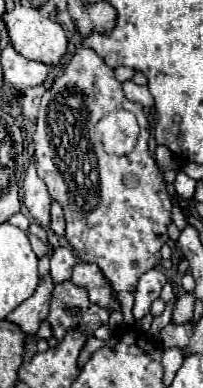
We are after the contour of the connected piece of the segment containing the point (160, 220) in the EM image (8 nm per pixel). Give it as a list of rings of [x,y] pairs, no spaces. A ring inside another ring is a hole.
[[[81,47],[75,51],[75,55],[69,59],[69,63],[61,69],[61,75],[55,79],[53,87],[45,91],[39,107],[37,117],[37,129],[33,135],[33,149],[37,159],[37,173],[49,187],[49,193],[55,201],[63,205],[65,219],[67,219],[67,231],[65,237],[69,245],[77,251],[81,261],[85,263],[97,263],[109,283],[113,283],[113,289],[123,305],[123,317],[129,325],[133,325],[133,289],[137,285],[137,279],[159,265],[161,261],[161,247],[167,243],[167,225],[171,223],[171,199],[169,193],[163,189],[163,175],[155,163],[155,159],[149,153],[149,121],[143,113],[143,107],[139,103],[129,101],[123,91],[121,83],[117,81],[111,67],[105,67],[105,61],[89,47]],[[113,109],[127,109],[133,111],[141,135],[135,145],[135,149],[129,155],[109,155],[103,151],[103,145],[95,135],[95,123]]]

